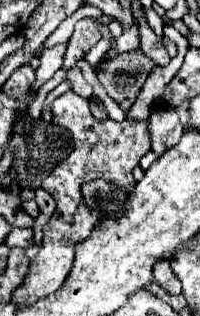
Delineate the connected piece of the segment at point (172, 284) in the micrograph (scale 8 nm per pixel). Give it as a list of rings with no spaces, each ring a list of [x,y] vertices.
[[[164,259],[164,261],[158,261],[156,263],[156,271],[154,271],[154,279],[165,288],[170,295],[179,295],[182,292],[181,282],[174,275],[172,267],[170,267],[170,261]]]

